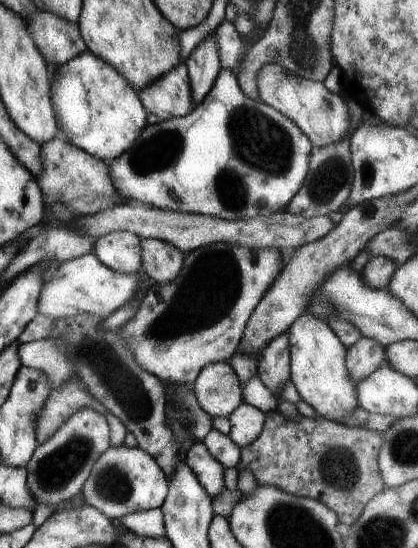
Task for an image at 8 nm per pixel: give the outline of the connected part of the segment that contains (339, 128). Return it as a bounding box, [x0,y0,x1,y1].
[257,63,355,147]

